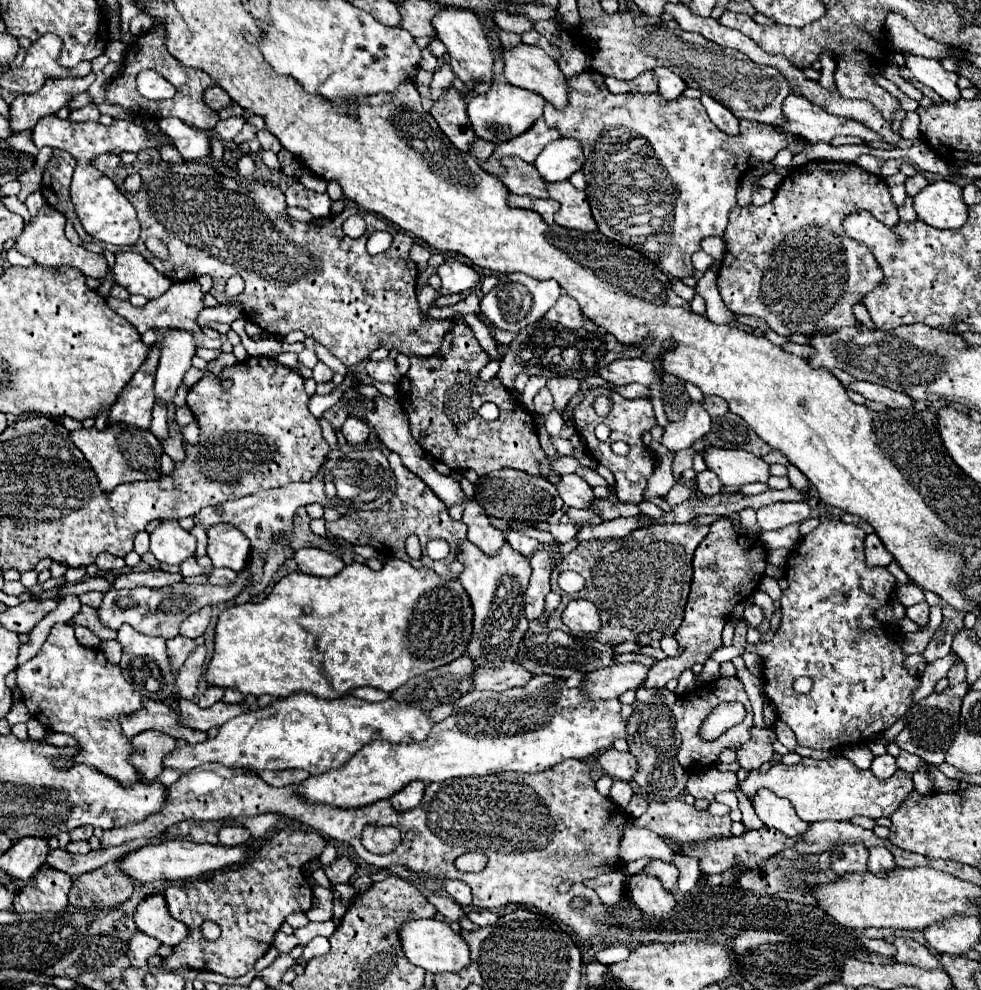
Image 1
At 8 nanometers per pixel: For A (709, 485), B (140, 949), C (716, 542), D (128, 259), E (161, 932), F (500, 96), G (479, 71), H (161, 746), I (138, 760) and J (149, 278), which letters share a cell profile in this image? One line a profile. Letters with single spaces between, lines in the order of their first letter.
A
B
C
D J
E
F
G
H I

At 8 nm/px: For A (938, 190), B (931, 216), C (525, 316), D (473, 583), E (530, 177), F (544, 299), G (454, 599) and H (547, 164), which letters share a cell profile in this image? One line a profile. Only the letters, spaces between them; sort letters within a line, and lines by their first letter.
A B
C F
D
E
G
H

